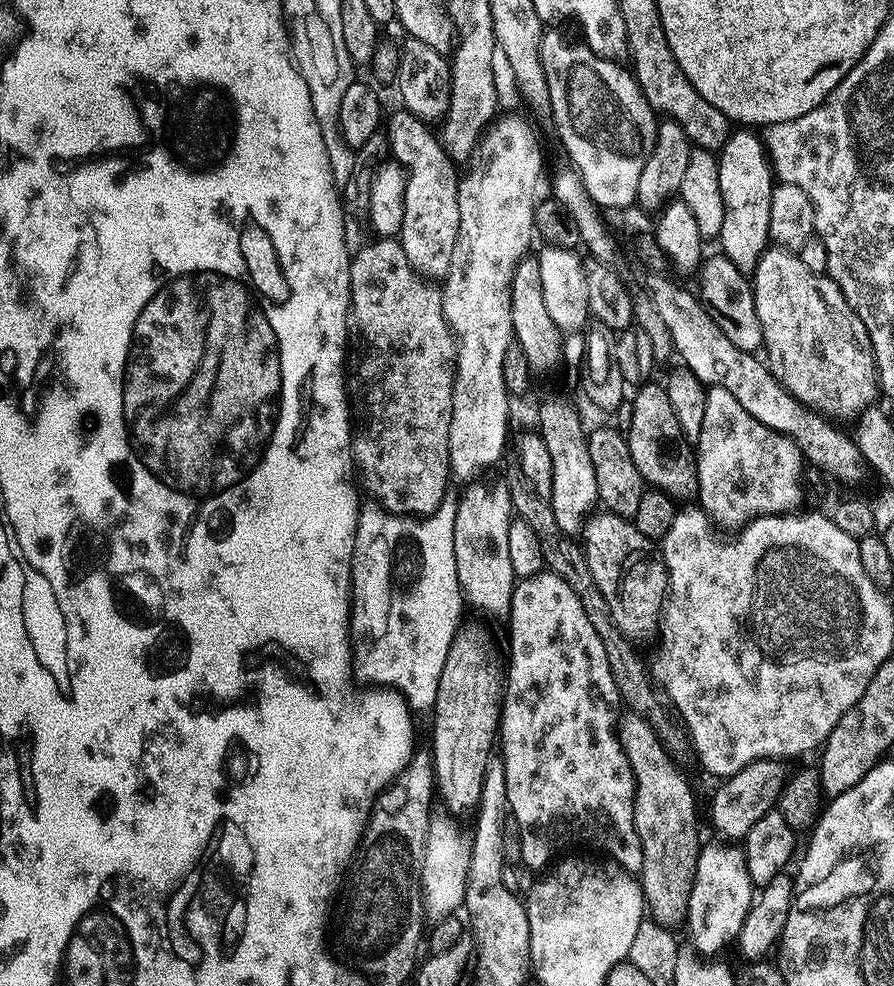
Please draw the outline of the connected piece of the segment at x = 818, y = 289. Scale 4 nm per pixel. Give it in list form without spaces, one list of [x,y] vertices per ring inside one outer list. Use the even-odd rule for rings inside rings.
[[[769,246],[760,256],[751,282],[758,322],[762,322],[762,352],[768,369],[795,400],[799,400],[805,408],[830,418],[838,416],[842,420],[857,417],[877,403],[876,360],[872,357],[868,325],[848,305],[840,285],[833,282],[831,276],[810,274],[797,253],[789,252],[787,248]]]

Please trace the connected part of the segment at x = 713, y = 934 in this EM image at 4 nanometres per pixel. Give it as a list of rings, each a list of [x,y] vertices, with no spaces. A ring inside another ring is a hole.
[[[736,846],[705,847],[696,859],[696,873],[690,890],[686,929],[692,939],[691,947],[701,957],[712,958],[728,943],[735,941],[742,930],[742,922],[752,909],[754,885],[746,870],[743,851]]]

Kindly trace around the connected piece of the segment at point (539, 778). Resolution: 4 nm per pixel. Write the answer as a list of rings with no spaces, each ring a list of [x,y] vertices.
[[[547,570],[528,580],[520,580],[513,588],[506,627],[508,627],[508,685],[504,684],[502,688],[498,748],[504,757],[506,766],[506,798],[510,816],[511,819],[512,816],[516,819],[516,828],[520,831],[521,862],[528,868],[545,867],[544,869],[547,869],[557,858],[571,853],[568,852],[571,848],[593,848],[596,852],[605,852],[609,856],[605,857],[609,861],[615,862],[624,871],[638,874],[642,870],[644,859],[642,858],[642,842],[638,838],[638,830],[634,826],[636,779],[632,777],[630,764],[620,745],[617,713],[612,713],[612,704],[619,705],[621,698],[614,678],[610,674],[610,662],[606,662],[606,650],[602,650],[602,638],[598,638],[594,626],[590,626],[590,618],[586,618],[586,610],[582,610],[582,604],[578,602],[578,596],[570,590],[570,586],[566,586],[566,582],[562,582],[562,578],[558,578]]]

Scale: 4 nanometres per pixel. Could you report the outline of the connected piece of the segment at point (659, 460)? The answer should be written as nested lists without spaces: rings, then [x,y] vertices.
[[[656,383],[641,384],[635,389],[632,417],[626,427],[630,458],[634,458],[634,466],[638,466],[638,474],[642,474],[645,485],[661,488],[667,496],[673,498],[695,497],[700,487],[693,457],[689,449],[688,452],[684,449],[686,441],[678,426],[678,418],[674,418],[674,406],[670,406],[668,389],[663,383]]]

